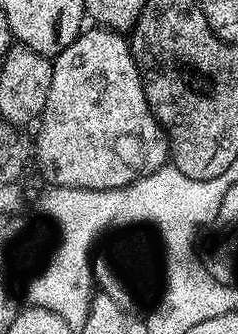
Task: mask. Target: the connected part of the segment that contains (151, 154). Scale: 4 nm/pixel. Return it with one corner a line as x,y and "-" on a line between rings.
93,26
82,31
80,36
71,42
71,46
63,49
59,55
52,57
53,73
51,74
51,94
47,94
47,106
41,112
37,136
35,132
35,168
42,172
50,181
50,185
59,187
79,187
87,190
111,191
113,188
123,188
135,182
141,176
149,175
153,171
158,171
167,164
169,160
169,139
165,137
165,132
161,124
157,121
147,98
143,94
143,82
139,78
139,70
133,61
133,50
130,41
120,32
111,32
108,28

